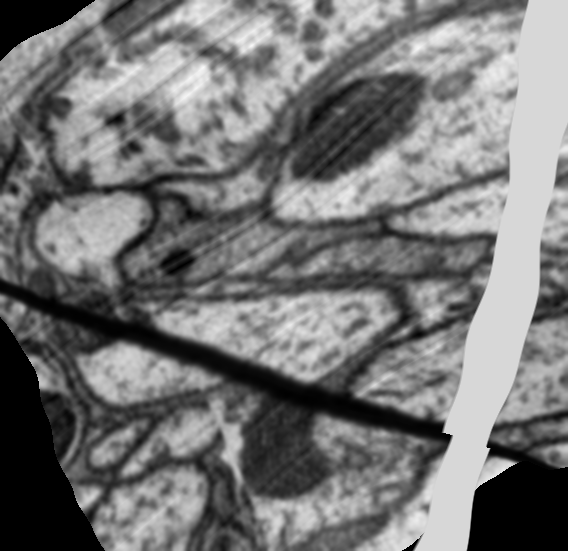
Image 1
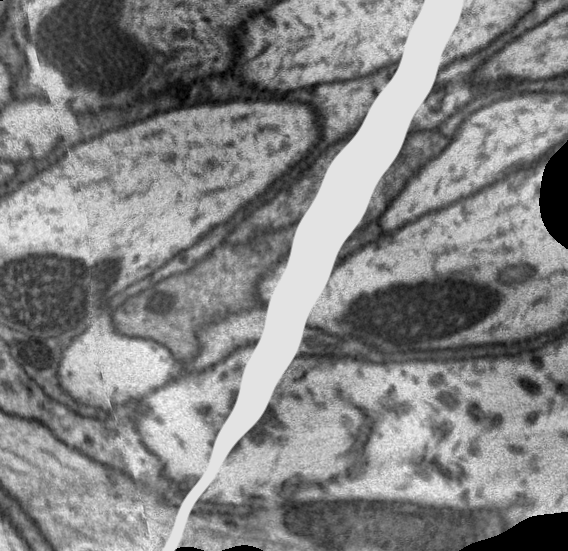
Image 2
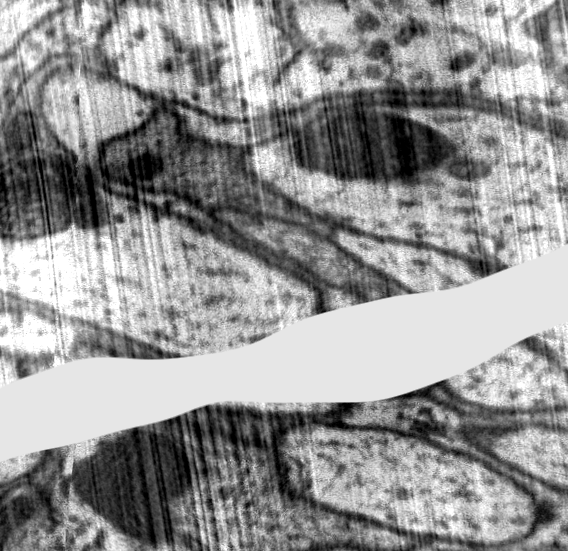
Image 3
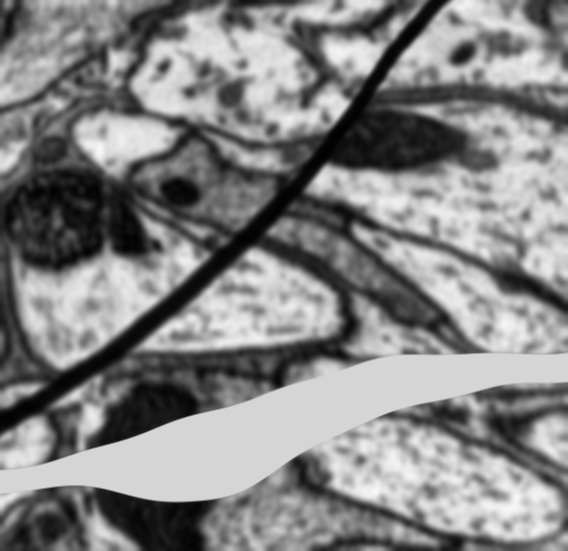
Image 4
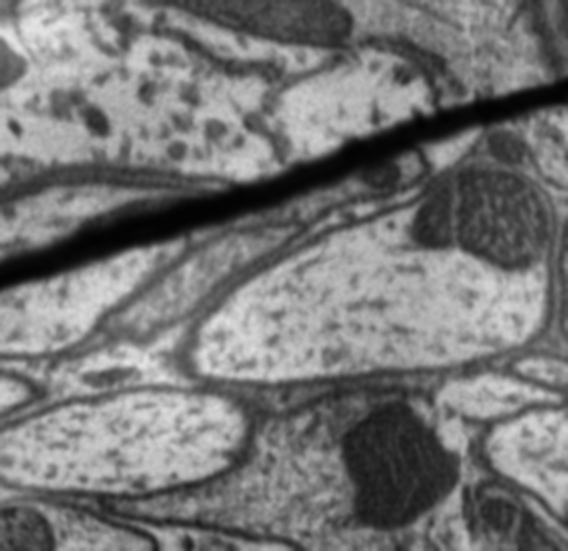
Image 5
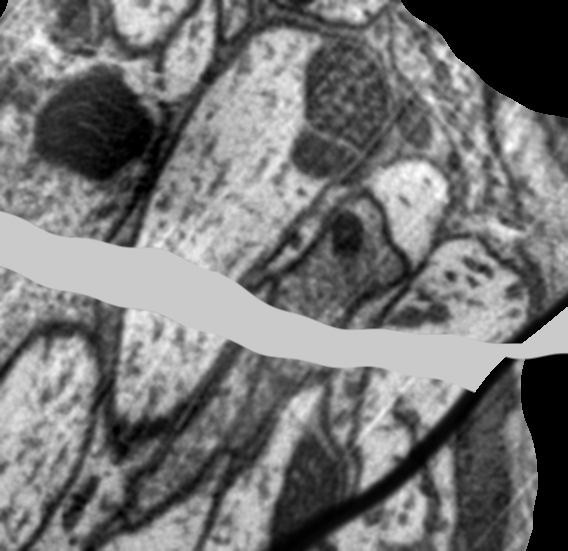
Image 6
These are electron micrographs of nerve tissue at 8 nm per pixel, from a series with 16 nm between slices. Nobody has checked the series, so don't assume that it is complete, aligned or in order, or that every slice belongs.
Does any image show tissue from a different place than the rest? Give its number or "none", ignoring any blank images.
none

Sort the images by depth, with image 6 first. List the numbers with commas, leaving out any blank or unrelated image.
6, 5, 4, 3, 2, 1

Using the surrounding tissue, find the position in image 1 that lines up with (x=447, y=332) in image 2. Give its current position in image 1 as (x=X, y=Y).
(x=359, y=87)

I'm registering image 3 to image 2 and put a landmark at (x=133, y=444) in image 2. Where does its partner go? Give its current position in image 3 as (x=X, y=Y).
(x=91, y=31)

